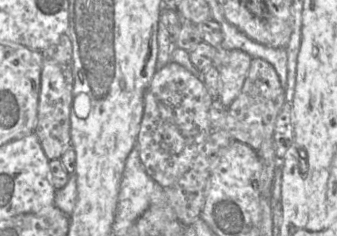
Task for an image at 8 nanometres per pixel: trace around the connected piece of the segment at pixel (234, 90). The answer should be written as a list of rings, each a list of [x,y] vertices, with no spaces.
[[[234,49],[228,51],[227,62],[221,68],[218,69],[219,72],[219,85],[218,85],[218,100],[226,107],[230,106],[233,100],[240,93],[246,76],[248,74],[252,57],[247,53]]]

